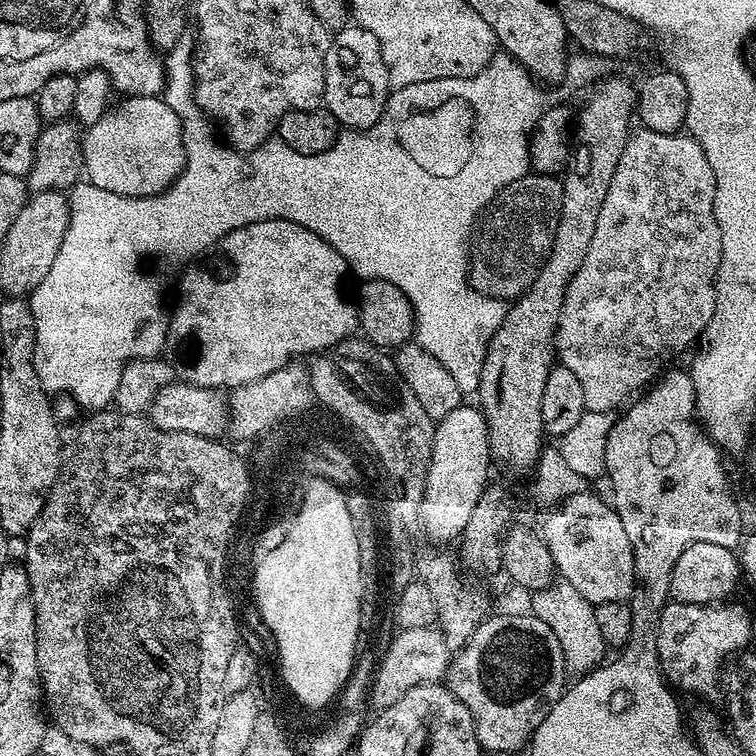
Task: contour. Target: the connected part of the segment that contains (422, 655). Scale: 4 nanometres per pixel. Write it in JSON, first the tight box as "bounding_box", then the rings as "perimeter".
{"bounding_box":[370,627,450,709],"perimeter":[[[439,627],[406,628],[397,631],[388,641],[379,657],[375,679],[371,686],[370,704],[373,709],[389,708],[406,694],[406,690],[414,690],[414,686],[435,684],[443,681],[448,674],[450,653],[446,646],[446,638]]]}

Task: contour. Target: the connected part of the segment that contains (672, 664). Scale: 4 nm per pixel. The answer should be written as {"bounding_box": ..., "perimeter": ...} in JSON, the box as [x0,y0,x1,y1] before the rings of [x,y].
{"bounding_box":[656,602,752,698],"perimeter":[[[669,602],[662,610],[662,618],[656,623],[658,646],[656,653],[660,659],[661,673],[673,689],[681,688],[684,692],[697,692],[700,698],[708,698],[712,691],[717,691],[722,680],[722,669],[730,658],[743,653],[752,640],[752,616],[744,604],[721,602],[718,604],[677,604]]]}

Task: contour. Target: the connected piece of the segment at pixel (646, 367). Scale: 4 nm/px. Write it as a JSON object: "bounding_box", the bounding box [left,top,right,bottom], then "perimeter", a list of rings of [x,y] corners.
{"bounding_box":[555,126,722,413],"perimeter":[[[643,126],[637,129],[637,132],[635,129],[629,135],[626,146],[622,150],[622,158],[618,158],[618,170],[614,170],[614,178],[610,178],[610,190],[606,194],[606,202],[602,202],[602,211],[598,213],[598,226],[594,230],[594,238],[590,238],[590,250],[586,250],[586,262],[582,262],[578,274],[574,274],[566,290],[562,302],[560,328],[556,331],[555,355],[562,367],[577,376],[578,382],[582,385],[584,407],[589,413],[608,412],[616,407],[619,409],[629,397],[639,393],[645,386],[651,385],[661,375],[660,367],[671,356],[678,355],[691,340],[699,341],[705,335],[716,305],[716,275],[722,258],[722,234],[718,230],[718,222],[714,214],[714,194],[716,193],[714,170],[702,146],[698,146],[698,142],[691,136],[658,134]]]}

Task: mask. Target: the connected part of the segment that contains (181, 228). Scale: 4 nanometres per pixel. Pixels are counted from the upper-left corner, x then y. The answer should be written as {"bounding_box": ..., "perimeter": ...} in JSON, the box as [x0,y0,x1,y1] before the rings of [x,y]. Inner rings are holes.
{"bounding_box":[30,35,546,410],"perimeter":[[[184,35],[178,42],[178,46],[174,46],[166,54],[164,60],[164,90],[162,98],[170,106],[170,110],[174,110],[174,114],[180,116],[180,125],[184,128],[184,169],[180,171],[179,178],[174,181],[164,192],[160,192],[156,196],[119,196],[114,194],[110,190],[102,190],[102,186],[94,186],[87,182],[80,182],[75,185],[67,193],[68,205],[70,206],[70,222],[66,226],[66,238],[62,238],[62,247],[58,249],[58,258],[54,258],[54,266],[50,266],[50,274],[46,274],[46,278],[42,278],[42,282],[30,293],[30,303],[32,306],[32,313],[34,314],[34,326],[38,333],[38,339],[34,346],[34,366],[36,367],[36,373],[40,381],[44,383],[45,389],[52,394],[63,394],[72,397],[76,401],[77,405],[81,409],[88,408],[87,410],[104,410],[109,407],[115,401],[116,391],[118,390],[118,382],[120,381],[120,375],[122,370],[126,367],[131,360],[151,360],[161,355],[160,351],[165,351],[168,342],[168,321],[170,319],[169,313],[164,312],[164,295],[168,292],[168,287],[177,283],[178,277],[193,263],[192,260],[195,256],[203,254],[207,248],[215,249],[219,245],[220,241],[224,239],[226,234],[230,234],[234,230],[238,230],[242,226],[250,226],[254,222],[262,222],[263,220],[289,220],[290,222],[298,222],[298,226],[306,226],[314,234],[318,234],[318,238],[322,238],[326,242],[330,242],[330,246],[334,246],[334,250],[338,250],[338,254],[342,254],[342,258],[348,263],[349,269],[353,273],[356,272],[360,275],[361,281],[365,280],[385,280],[390,282],[394,286],[398,286],[398,290],[402,290],[402,294],[406,294],[406,298],[410,302],[410,306],[416,312],[416,331],[414,333],[415,343],[421,344],[430,354],[434,354],[434,358],[438,358],[438,362],[442,362],[442,366],[446,366],[446,370],[450,370],[450,378],[454,378],[454,382],[458,382],[461,393],[468,394],[468,392],[475,393],[480,387],[480,375],[482,374],[482,362],[484,361],[484,352],[488,349],[488,343],[494,338],[494,334],[502,326],[502,322],[506,318],[506,314],[509,310],[509,305],[505,301],[499,300],[498,298],[490,298],[486,294],[482,294],[478,290],[474,290],[470,286],[470,237],[474,231],[474,225],[477,223],[478,217],[485,211],[484,208],[493,203],[499,197],[500,193],[507,190],[510,186],[510,182],[518,182],[518,178],[529,175],[530,172],[530,161],[528,159],[528,138],[531,136],[534,126],[538,122],[538,118],[542,118],[546,107],[546,101],[544,101],[545,89],[541,87],[539,83],[525,70],[523,66],[516,61],[512,56],[509,56],[507,52],[500,50],[497,51],[496,55],[490,58],[490,62],[484,67],[481,72],[474,74],[470,78],[463,80],[462,78],[438,78],[437,80],[431,80],[430,82],[414,82],[410,86],[402,86],[401,88],[395,89],[389,95],[388,101],[384,104],[384,112],[378,118],[378,122],[372,128],[366,128],[363,130],[344,130],[341,131],[340,135],[336,137],[336,141],[328,147],[324,152],[318,154],[298,154],[294,150],[290,150],[290,146],[279,142],[265,142],[260,147],[254,149],[252,152],[238,152],[235,148],[229,146],[221,137],[218,135],[218,128],[215,123],[209,117],[205,116],[203,110],[198,106],[196,101],[196,95],[194,94],[194,82],[196,77],[192,74],[192,61],[194,59],[194,40],[191,35]]]}

